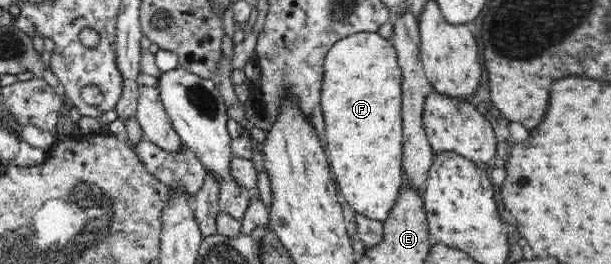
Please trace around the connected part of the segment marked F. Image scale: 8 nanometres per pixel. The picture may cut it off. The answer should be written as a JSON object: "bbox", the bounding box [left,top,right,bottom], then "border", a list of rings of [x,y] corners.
{"bbox":[320,32,405,222],"border":[[[361,32],[351,34],[342,38],[340,42],[335,43],[329,52],[327,52],[323,68],[320,106],[325,123],[326,154],[331,159],[330,168],[333,169],[336,181],[341,189],[340,197],[344,201],[347,201],[348,206],[353,207],[356,213],[383,222],[389,216],[389,210],[393,210],[393,204],[397,202],[397,194],[399,194],[402,179],[405,177],[402,167],[403,136],[401,136],[403,128],[401,118],[402,74],[401,67],[398,65],[396,49],[391,40],[386,40],[386,38],[381,37],[378,33]]]}

